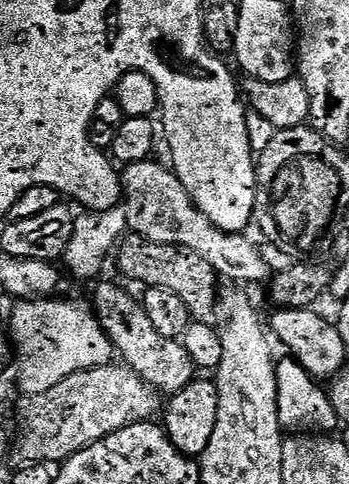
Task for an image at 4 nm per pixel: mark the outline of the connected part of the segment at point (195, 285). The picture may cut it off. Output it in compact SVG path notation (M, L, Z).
M126 235L116 249L117 268L129 280L138 280L141 286L152 286L171 290L187 302L190 317L197 322L210 319L213 312L213 287L219 277L213 268L199 254L174 244L153 244L141 236Z

